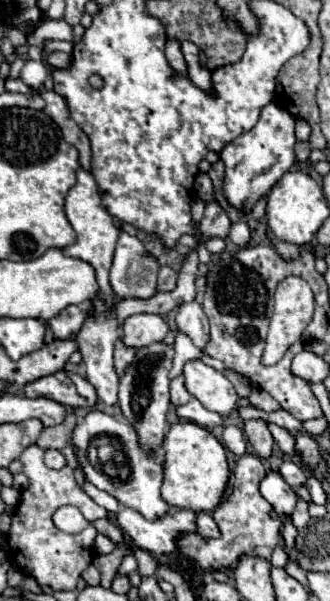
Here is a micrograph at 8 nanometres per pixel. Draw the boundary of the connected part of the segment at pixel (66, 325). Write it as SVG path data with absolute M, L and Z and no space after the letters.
M70 305L64 311L60 311L54 319L50 319L48 325L52 327L56 339L70 339L80 331L84 319L86 319L86 311L78 305Z

